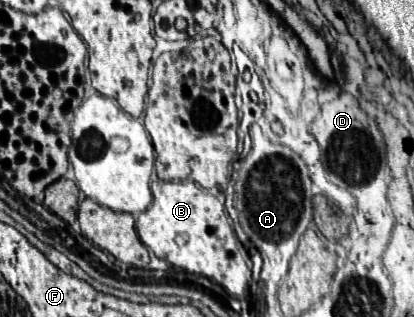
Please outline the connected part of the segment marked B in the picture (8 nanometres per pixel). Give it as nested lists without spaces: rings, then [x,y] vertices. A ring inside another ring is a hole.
[[[192,181],[152,183],[152,205],[138,215],[132,215],[136,222],[136,233],[140,241],[158,257],[174,267],[188,273],[208,277],[222,285],[230,295],[244,299],[248,295],[250,259],[244,245],[238,241],[232,221],[224,205],[210,195],[206,189]]]

